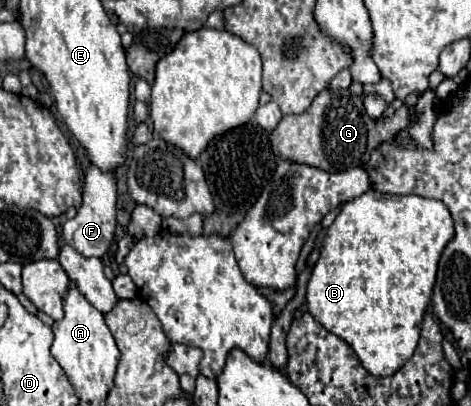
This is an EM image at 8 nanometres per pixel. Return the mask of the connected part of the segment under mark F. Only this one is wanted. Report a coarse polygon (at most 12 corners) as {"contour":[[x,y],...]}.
{"contour":[[89,164],[63,238],[103,256],[117,228],[117,178]]}

